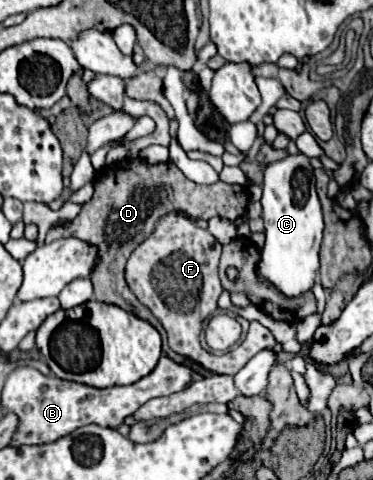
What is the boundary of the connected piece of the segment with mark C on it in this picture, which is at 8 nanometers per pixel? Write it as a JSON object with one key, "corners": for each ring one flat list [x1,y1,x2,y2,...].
{"corners":[[288,155,282,161,270,163,264,171,262,219,266,243,260,251,256,273,272,283,286,297,298,297,310,291,318,277,318,251,322,241,322,207,314,187,312,165,306,155]]}

